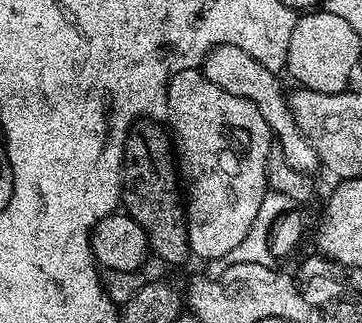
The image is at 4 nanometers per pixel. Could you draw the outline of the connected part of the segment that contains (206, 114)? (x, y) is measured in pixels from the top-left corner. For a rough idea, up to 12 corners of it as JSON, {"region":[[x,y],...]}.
{"region":[[204,71],[169,79],[190,253],[223,260],[269,188],[269,127]]}

